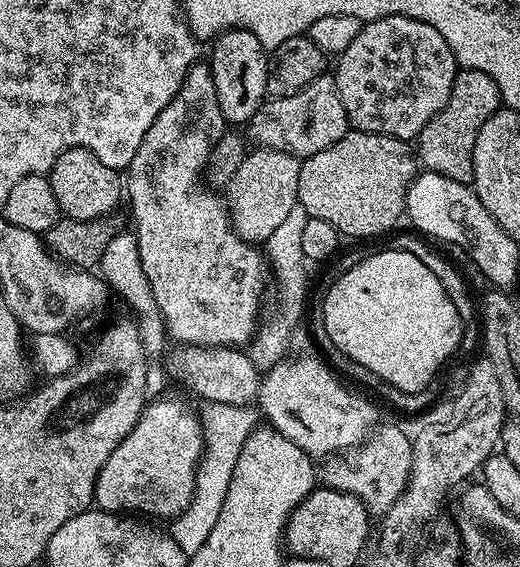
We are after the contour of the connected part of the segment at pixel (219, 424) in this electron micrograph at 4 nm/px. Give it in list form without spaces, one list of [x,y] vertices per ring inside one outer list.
[[[211,401],[205,402],[202,407],[200,414],[205,445],[204,456],[196,469],[195,495],[192,496],[191,507],[183,513],[188,517],[188,537],[196,537],[196,541],[200,541],[201,545],[210,535],[211,528],[221,514],[222,503],[225,502],[226,491],[229,490],[230,479],[233,478],[235,464],[241,457],[242,447],[262,419],[259,410],[245,405]]]

